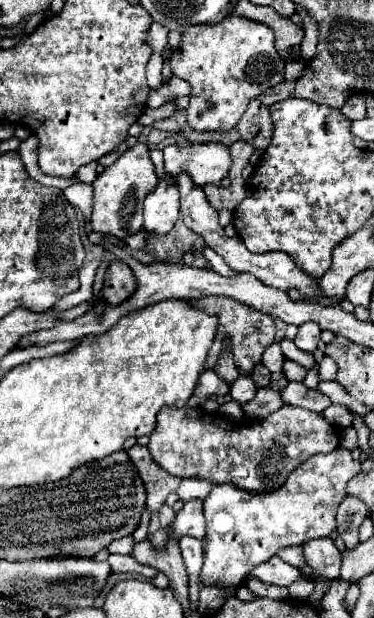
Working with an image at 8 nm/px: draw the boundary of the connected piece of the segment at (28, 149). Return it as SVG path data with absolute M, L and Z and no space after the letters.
M32 134L32 136L30 136L28 140L24 140L24 142L20 144L20 148L18 148L24 166L28 168L28 174L30 174L36 182L40 182L40 184L44 184L44 186L54 186L54 188L64 190L64 186L70 184L68 180L56 178L56 176L46 176L46 174L38 168L38 146L40 146L40 140Z

